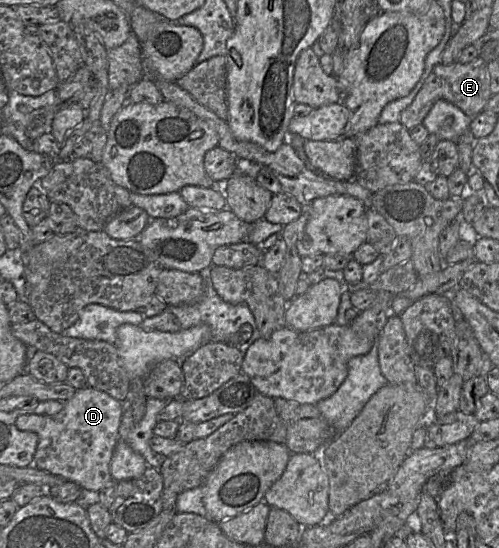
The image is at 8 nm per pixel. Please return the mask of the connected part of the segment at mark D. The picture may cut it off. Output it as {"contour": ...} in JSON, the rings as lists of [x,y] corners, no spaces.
{"contour":[[[86,384],[76,389],[58,413],[19,415],[16,426],[20,430],[38,434],[38,445],[31,466],[76,483],[83,493],[96,494],[114,481],[110,473],[110,460],[120,440],[122,415],[123,405],[119,400]]]}

